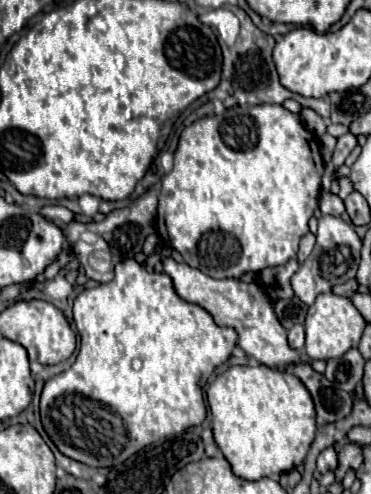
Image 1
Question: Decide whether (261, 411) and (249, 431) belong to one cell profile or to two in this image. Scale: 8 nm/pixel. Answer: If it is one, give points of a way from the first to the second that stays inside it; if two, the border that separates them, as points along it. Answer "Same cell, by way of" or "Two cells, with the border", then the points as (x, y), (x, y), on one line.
Same cell, by way of (252, 432)

